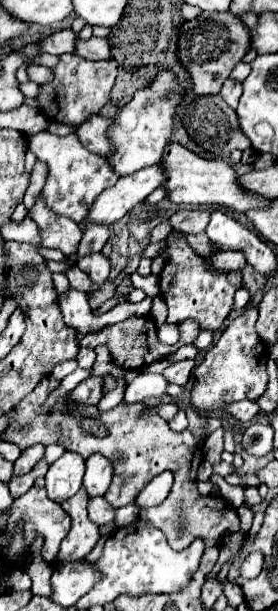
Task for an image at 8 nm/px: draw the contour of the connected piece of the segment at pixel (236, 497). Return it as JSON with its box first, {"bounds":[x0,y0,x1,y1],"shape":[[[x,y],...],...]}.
{"bounds":[211,474,244,508],"shape":[[[213,474],[211,480],[217,484],[220,489],[220,492],[226,501],[229,501],[232,506],[239,508],[244,502],[244,491],[239,486],[232,486],[228,484],[223,477]]]}

